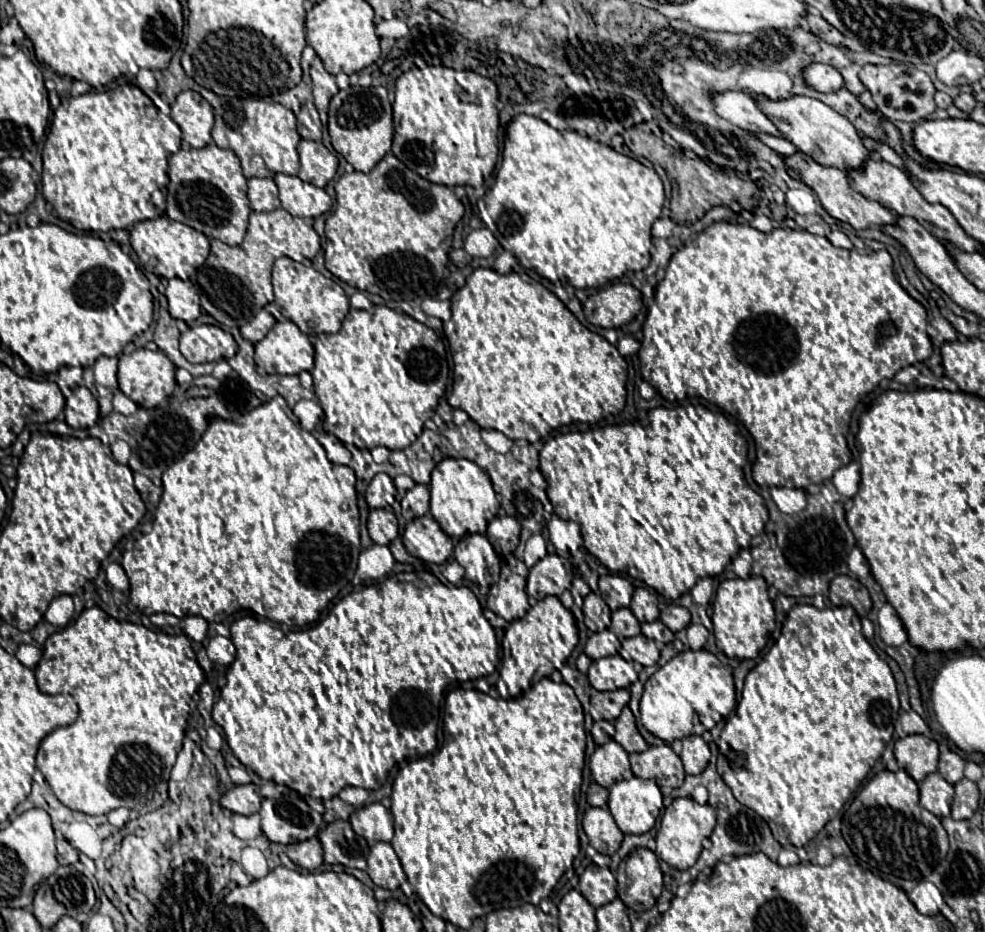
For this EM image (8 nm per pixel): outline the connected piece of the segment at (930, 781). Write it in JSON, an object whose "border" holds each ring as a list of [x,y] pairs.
{"border":[[[932,773],[930,777],[926,777],[926,781],[922,781],[920,803],[936,817],[950,815],[952,799],[954,799],[954,787],[940,773]]]}

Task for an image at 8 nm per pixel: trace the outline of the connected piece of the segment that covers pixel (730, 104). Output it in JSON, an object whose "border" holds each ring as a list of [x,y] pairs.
{"border":[[[736,91],[718,93],[718,95],[714,95],[714,107],[720,117],[730,121],[732,125],[738,125],[744,131],[782,137],[782,133],[776,129],[776,125],[760,111],[754,97],[750,97],[746,93],[736,93]]]}

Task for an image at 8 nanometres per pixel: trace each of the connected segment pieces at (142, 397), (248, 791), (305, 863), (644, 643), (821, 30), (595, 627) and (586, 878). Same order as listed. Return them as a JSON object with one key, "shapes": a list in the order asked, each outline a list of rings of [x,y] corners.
{"shapes":[[[[136,349],[130,355],[118,357],[118,383],[122,393],[130,397],[140,407],[156,407],[160,401],[168,399],[176,387],[176,367],[162,351]]],[[[254,783],[234,785],[220,797],[220,805],[238,815],[252,815],[261,807],[262,797]]],[[[312,837],[308,841],[302,841],[302,843],[294,843],[294,845],[288,845],[286,847],[286,855],[300,867],[304,869],[318,869],[324,861],[324,851],[322,851],[322,843],[318,841],[318,837]]],[[[642,635],[632,637],[632,639],[624,639],[621,642],[619,654],[626,661],[638,662],[644,667],[652,666],[660,659],[657,644]]],[[[808,11],[808,15],[806,15],[806,21],[808,21],[808,25],[810,25],[810,29],[812,29],[812,33],[816,35],[816,37],[820,37],[822,41],[826,41],[826,43],[832,43],[832,45],[844,45],[844,35],[838,31],[838,29],[834,29],[818,11]]],[[[591,592],[584,598],[582,611],[584,623],[592,632],[601,632],[611,624],[611,614],[602,597]]],[[[594,863],[582,873],[578,889],[592,907],[602,907],[617,897],[617,881],[611,870]]]]}

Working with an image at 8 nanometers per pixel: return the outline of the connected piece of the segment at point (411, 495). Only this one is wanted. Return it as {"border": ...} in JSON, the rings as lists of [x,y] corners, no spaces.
{"border":[[[416,485],[404,497],[404,507],[408,509],[408,519],[422,517],[430,511],[430,491],[426,485]]]}

